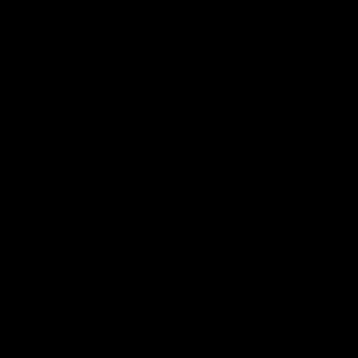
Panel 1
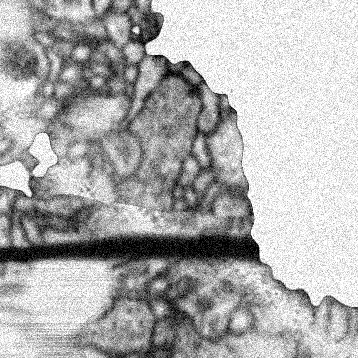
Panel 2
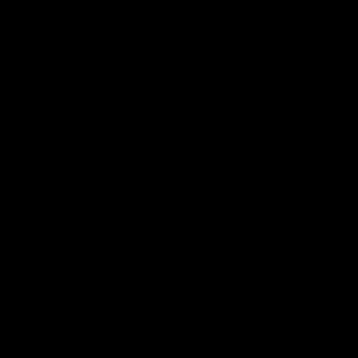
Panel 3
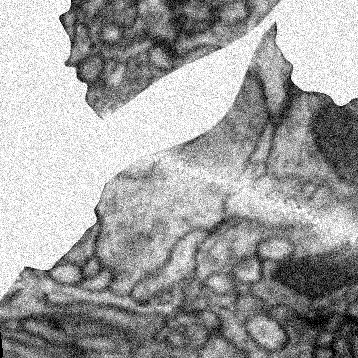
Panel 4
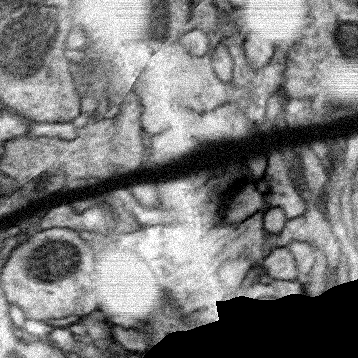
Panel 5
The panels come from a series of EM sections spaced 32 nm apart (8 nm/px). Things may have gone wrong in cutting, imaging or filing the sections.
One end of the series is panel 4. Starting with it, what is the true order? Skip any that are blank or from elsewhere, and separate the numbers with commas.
4, 5, 2

